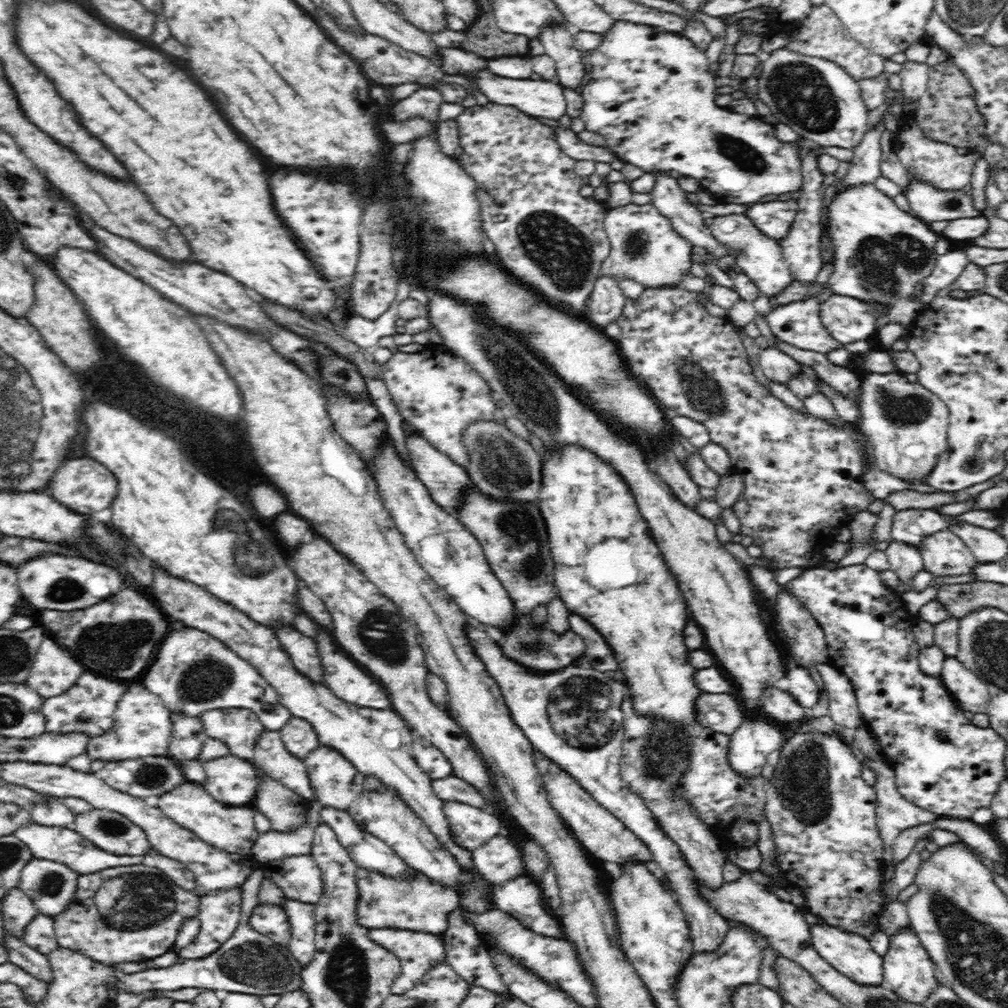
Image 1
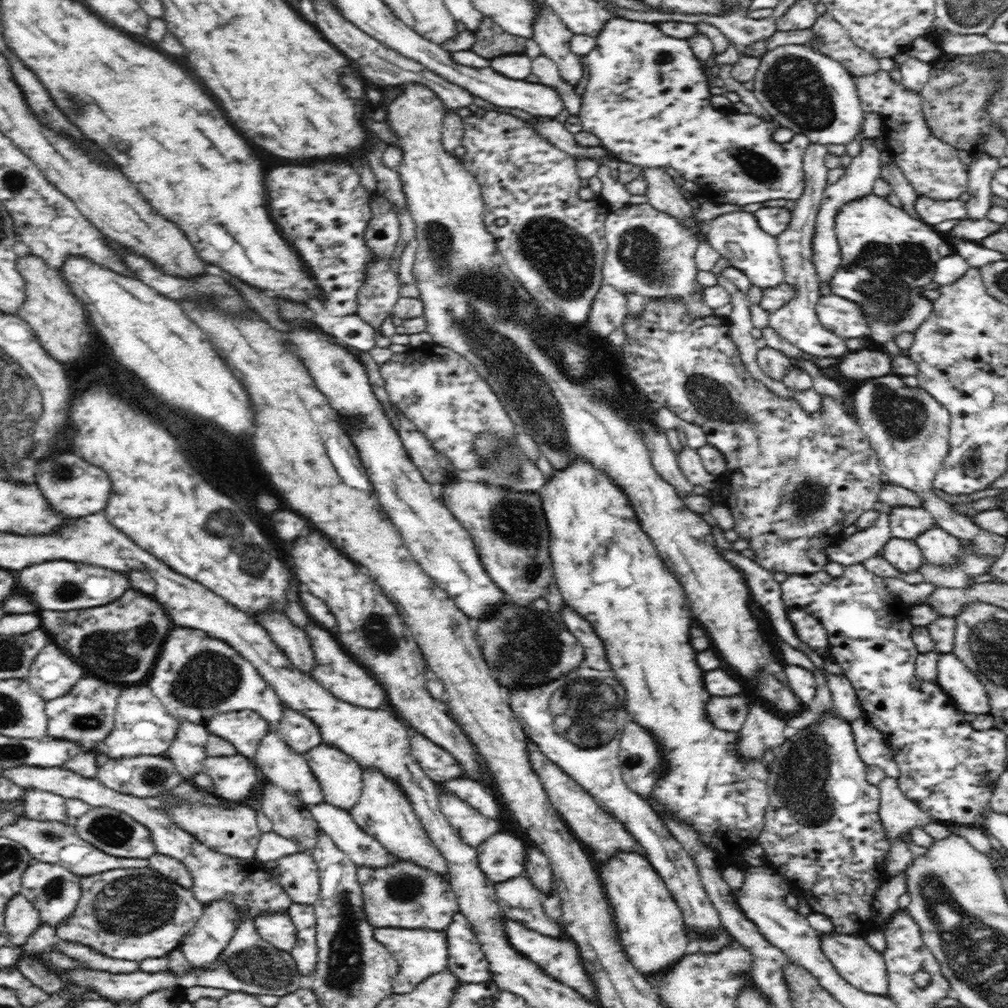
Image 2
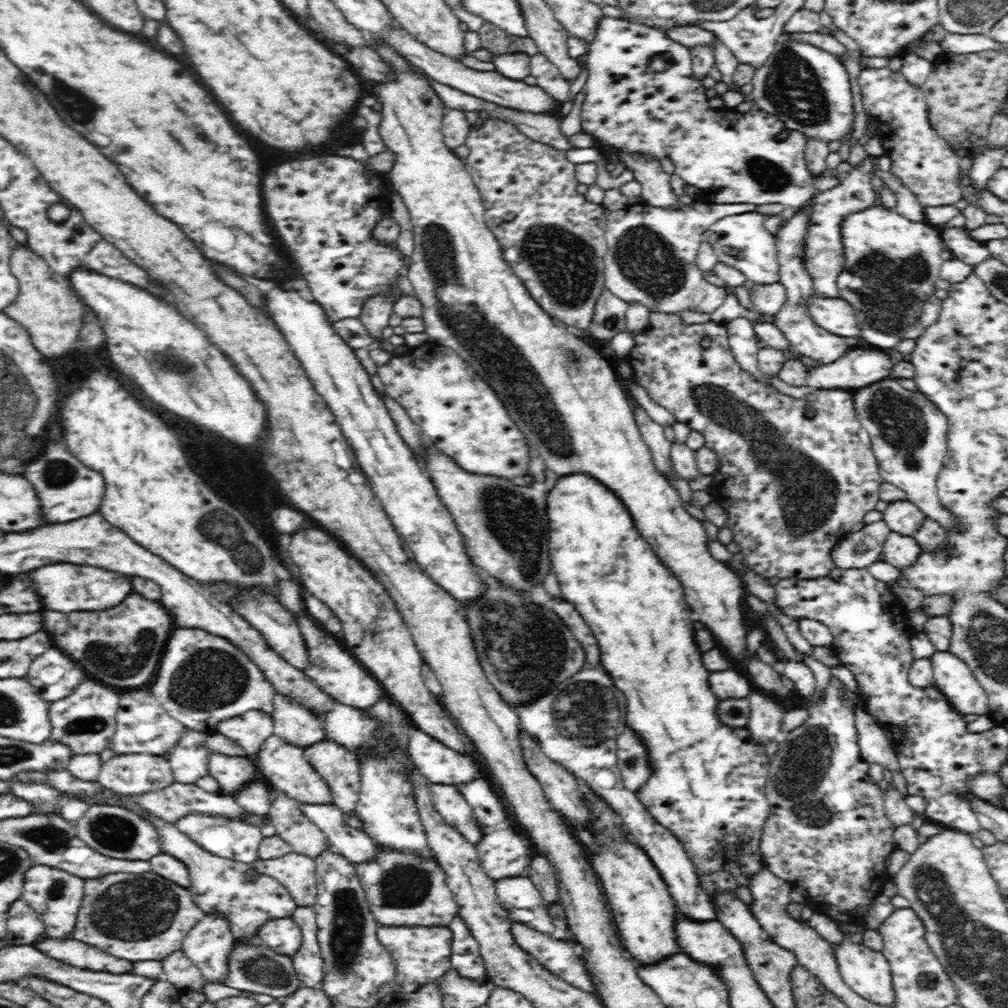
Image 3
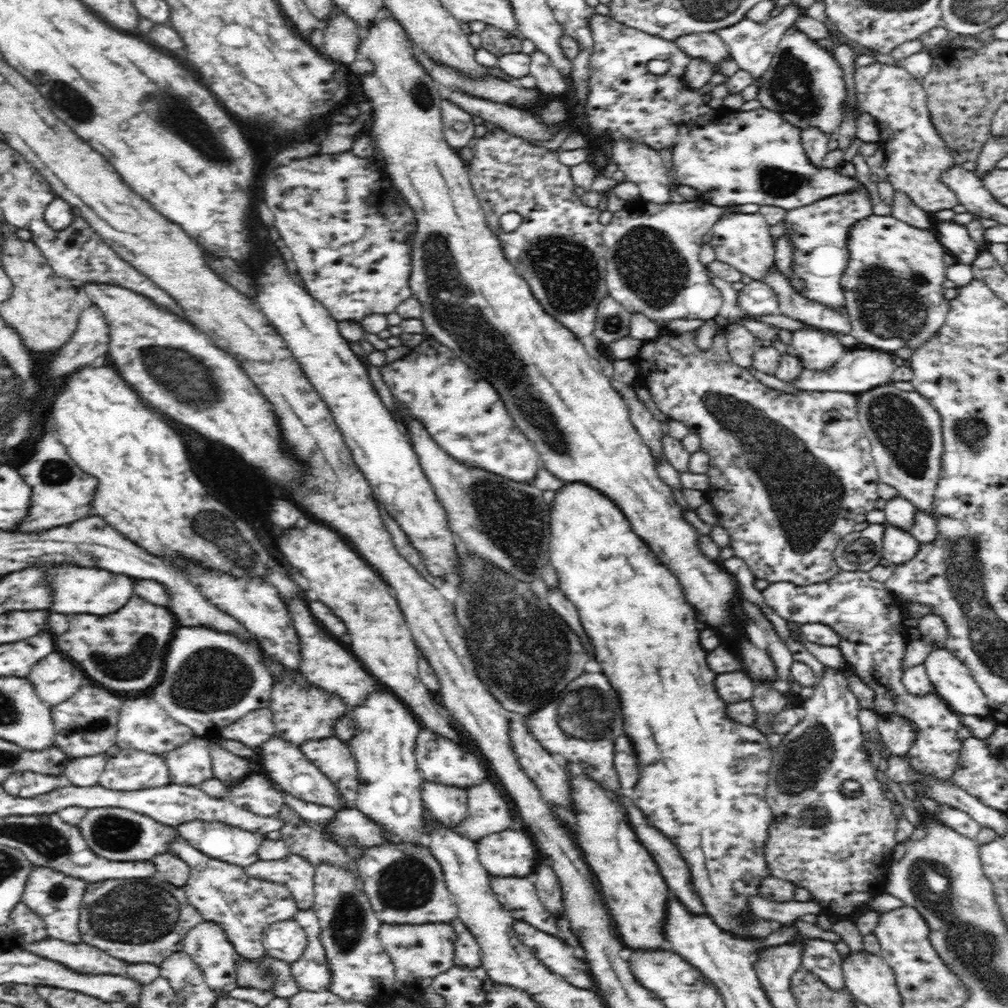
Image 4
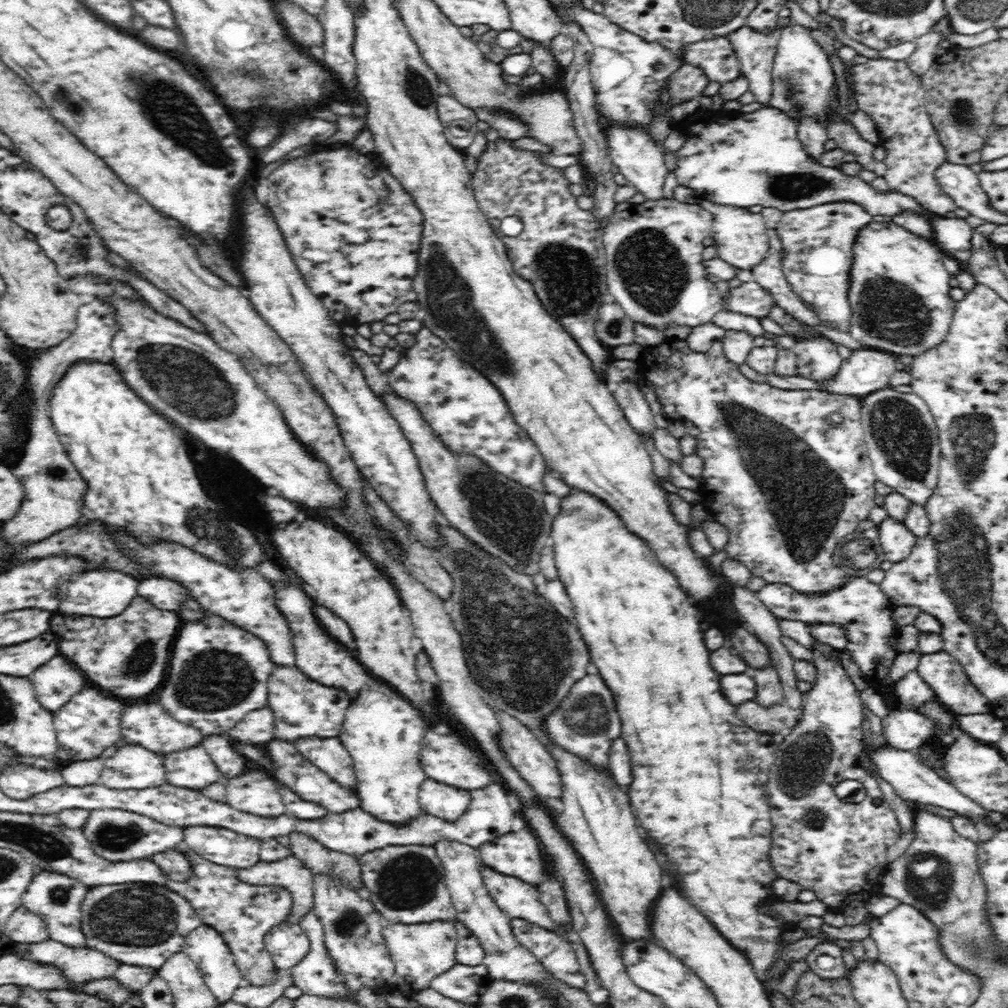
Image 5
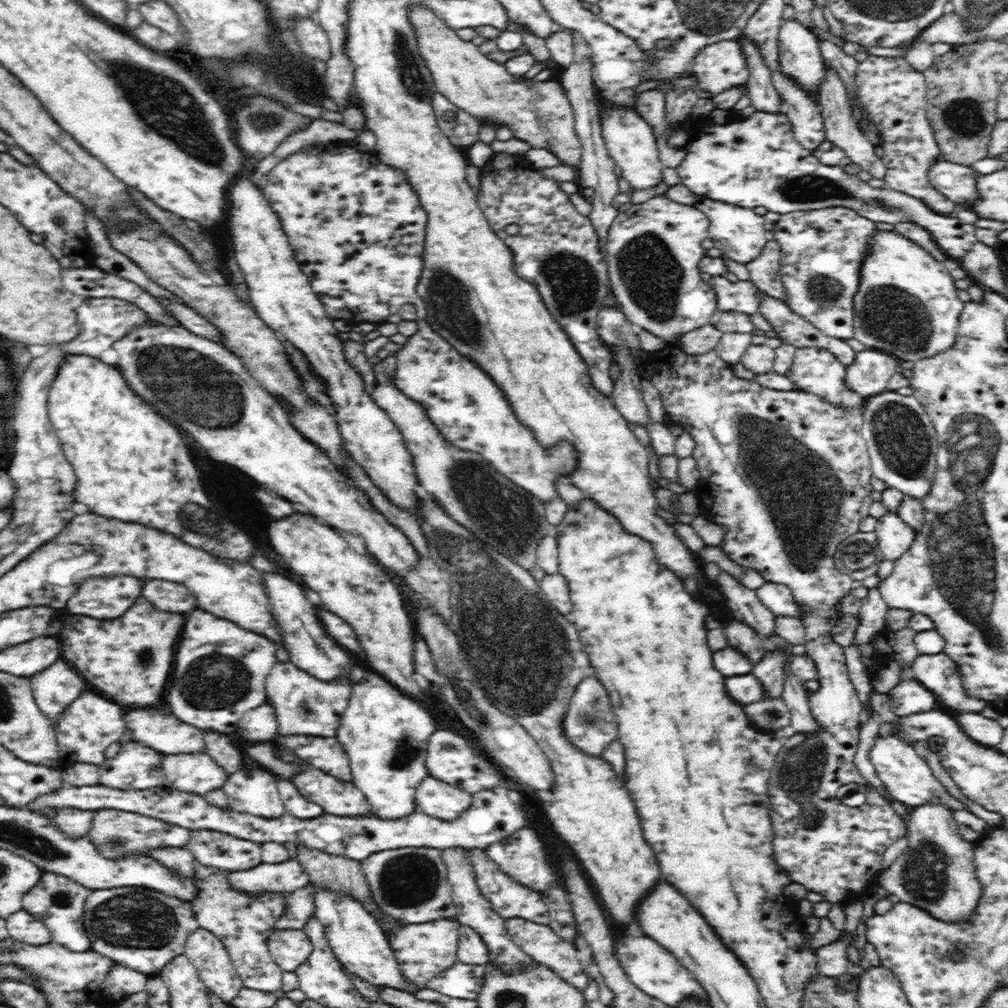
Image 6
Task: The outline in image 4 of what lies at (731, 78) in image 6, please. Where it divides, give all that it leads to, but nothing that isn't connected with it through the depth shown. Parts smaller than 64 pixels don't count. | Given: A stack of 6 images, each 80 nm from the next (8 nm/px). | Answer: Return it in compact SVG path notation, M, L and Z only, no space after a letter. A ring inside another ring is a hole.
M695 33L679 37L675 44L684 53L692 58L703 58L713 68L713 72L719 72L720 62L731 58L728 46L716 33Z

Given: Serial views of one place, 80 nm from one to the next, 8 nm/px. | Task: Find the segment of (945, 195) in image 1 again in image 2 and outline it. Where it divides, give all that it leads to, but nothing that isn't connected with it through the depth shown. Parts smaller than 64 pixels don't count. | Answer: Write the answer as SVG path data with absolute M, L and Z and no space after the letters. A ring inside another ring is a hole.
M916 196L916 211L918 216L926 224L935 225L944 222L944 220L962 220L966 219L966 202L959 198L954 200L932 200L927 196Z

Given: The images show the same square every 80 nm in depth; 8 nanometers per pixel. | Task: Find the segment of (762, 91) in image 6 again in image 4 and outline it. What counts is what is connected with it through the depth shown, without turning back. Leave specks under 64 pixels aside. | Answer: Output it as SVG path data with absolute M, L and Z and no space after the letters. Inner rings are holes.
M793 1L790 6L784 8L784 11L780 15L774 18L768 18L766 22L754 22L746 16L740 20L740 22L732 24L729 28L715 31L715 33L718 34L726 46L728 46L731 58L737 62L739 68L749 72L755 84L758 86L760 78L762 78L764 72L770 68L770 62L777 50L780 40L783 38L786 30L793 27L800 13L800 5Z

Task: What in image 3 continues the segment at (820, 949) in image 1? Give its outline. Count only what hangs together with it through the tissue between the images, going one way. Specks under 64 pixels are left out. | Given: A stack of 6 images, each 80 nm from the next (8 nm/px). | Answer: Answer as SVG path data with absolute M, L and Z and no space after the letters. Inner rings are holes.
M846 940L838 946L834 944L832 946L833 956L836 958L843 981L854 993L874 1004L894 1007L895 993L890 964L881 952L874 951L862 943L850 943Z

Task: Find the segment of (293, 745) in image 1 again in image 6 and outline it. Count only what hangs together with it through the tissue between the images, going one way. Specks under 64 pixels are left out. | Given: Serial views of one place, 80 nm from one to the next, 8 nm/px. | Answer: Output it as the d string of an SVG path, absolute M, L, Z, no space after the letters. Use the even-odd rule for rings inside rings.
M277 661L267 676L265 691L267 700L276 713L278 735L336 737L353 685L348 677L322 681L298 668L291 661Z

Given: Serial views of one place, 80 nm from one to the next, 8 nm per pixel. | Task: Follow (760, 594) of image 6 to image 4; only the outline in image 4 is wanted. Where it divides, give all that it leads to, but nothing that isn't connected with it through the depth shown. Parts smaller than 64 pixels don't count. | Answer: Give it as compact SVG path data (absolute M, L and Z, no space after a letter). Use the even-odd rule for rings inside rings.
M841 570L834 579L808 587L798 587L788 582L770 583L768 588L761 591L761 596L771 610L784 620L798 622L800 625L818 622L832 627L840 635L838 647L846 659L846 667L850 668L864 684L874 690L876 713L884 717L904 715L917 727L919 733L916 734L916 740L914 740L912 748L906 752L908 763L924 775L930 775L940 781L948 780L951 782L953 772L959 763L959 756L964 754L962 748L964 740L956 737L956 733L963 725L959 714L954 712L934 691L926 696L914 696L902 684L902 677L906 670L902 667L902 658L908 645L905 637L907 627L903 623L904 618L901 614L902 601L886 591L885 584L872 580L867 572L844 572Z

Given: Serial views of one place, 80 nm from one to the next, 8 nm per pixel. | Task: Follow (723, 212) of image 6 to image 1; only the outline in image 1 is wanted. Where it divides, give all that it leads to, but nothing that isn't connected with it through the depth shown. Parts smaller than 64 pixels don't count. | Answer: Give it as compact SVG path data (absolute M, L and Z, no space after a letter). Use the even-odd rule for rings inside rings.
M745 213L713 216L709 229L720 245L724 245L730 253L736 254L735 265L768 298L781 293L794 281L790 272L791 266L784 260L779 240L762 234Z

